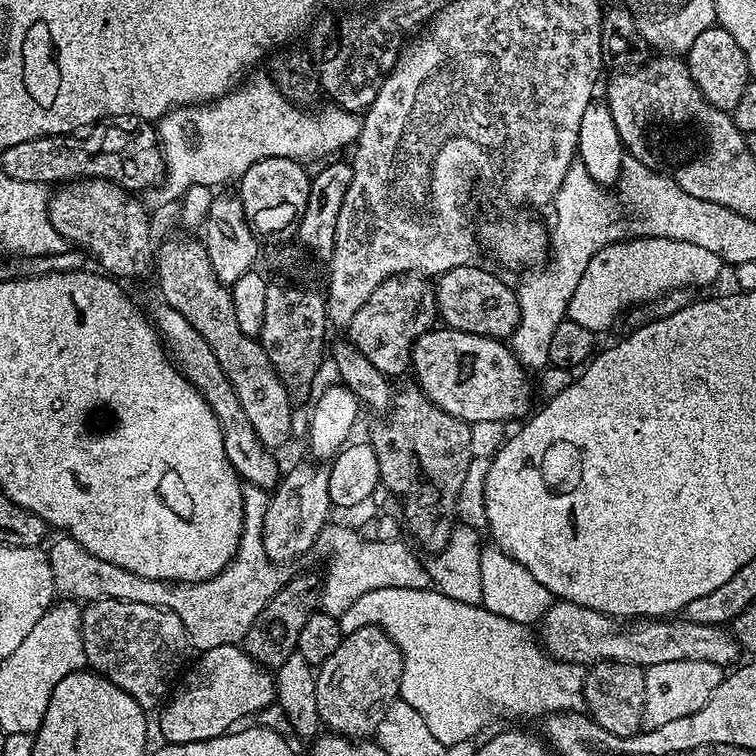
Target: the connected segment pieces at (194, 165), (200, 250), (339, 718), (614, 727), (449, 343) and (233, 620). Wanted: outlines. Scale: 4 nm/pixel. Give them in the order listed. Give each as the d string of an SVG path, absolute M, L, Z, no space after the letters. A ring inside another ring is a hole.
M267 75L255 76L219 100L174 108L160 117L158 143L164 153L164 169L172 168L176 184L215 189L216 184L239 181L262 158L309 162L340 152L347 144L355 145L362 123L357 113L327 106L311 116L301 105L287 100Z
M199 239L164 242L161 246L159 243L154 260L155 272L160 292L164 295L161 296L163 303L178 310L178 314L202 334L214 352L214 358L218 358L218 366L222 368L222 374L226 374L238 402L242 402L242 410L246 410L246 418L250 426L254 426L256 437L269 450L282 447L292 432L293 397L279 380L259 339L242 334L234 318L231 291L218 282L203 243Z
M362 626L362 630L354 630L354 634L344 636L338 646L338 650L334 650L334 654L330 654L330 658L326 658L326 662L319 665L316 672L316 697L318 698L318 714L320 715L321 725L329 733L336 733L339 736L351 738L371 737L378 730L378 722L382 722L382 714L386 714L388 707L399 697L403 665L402 654L398 650L398 646L394 646L394 642L378 626Z
M600 660L584 673L584 708L602 730L619 736L635 736L645 727L648 677L645 669L630 662Z
M447 326L433 327L412 344L410 372L416 375L415 383L432 403L467 424L519 421L534 408L529 373L511 347L492 336L479 336Z
M244 484L244 525L240 535L240 549L236 557L214 578L197 584L174 584L166 580L142 578L138 574L130 574L130 570L122 570L122 566L102 562L102 558L90 554L78 542L60 534L46 548L50 570L54 574L54 586L61 597L77 602L125 600L178 614L182 626L188 631L191 647L196 650L203 644L239 645L246 638L250 626L254 626L254 618L258 618L266 602L270 602L276 591L290 579L288 568L273 563L263 546L263 519L266 518L269 499L269 489Z

